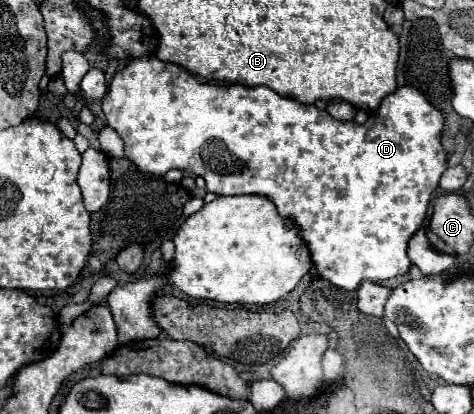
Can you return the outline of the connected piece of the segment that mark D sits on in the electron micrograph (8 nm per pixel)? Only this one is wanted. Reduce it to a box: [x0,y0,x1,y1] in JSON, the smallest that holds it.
[102,56,446,290]

